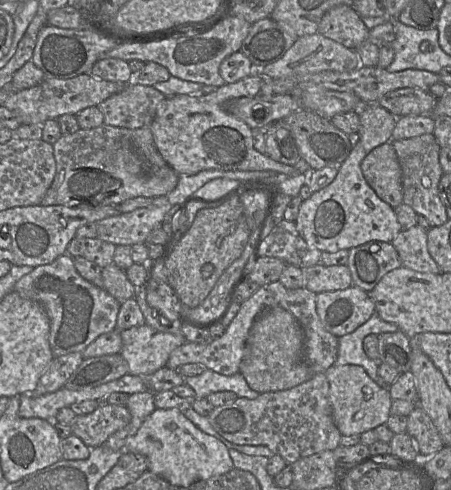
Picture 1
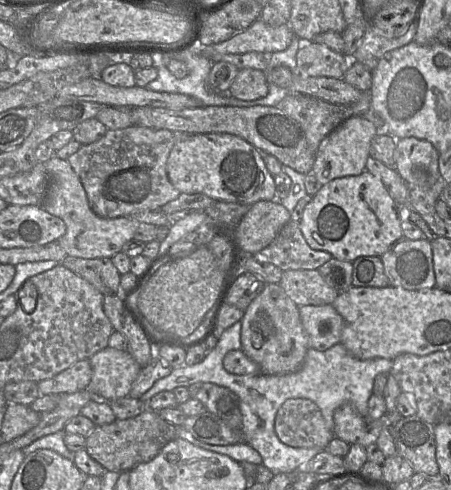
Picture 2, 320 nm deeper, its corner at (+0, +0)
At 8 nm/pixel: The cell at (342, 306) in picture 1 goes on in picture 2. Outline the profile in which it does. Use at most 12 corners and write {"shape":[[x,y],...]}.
{"shape":[[331,304],[300,306],[309,348],[340,343],[344,320]]}

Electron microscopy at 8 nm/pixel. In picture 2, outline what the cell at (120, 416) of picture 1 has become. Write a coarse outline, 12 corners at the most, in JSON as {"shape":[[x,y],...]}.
{"shape":[[146,409],[95,426],[88,454],[107,471],[131,471],[177,438]]}

